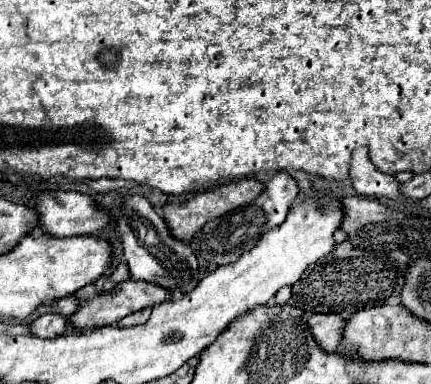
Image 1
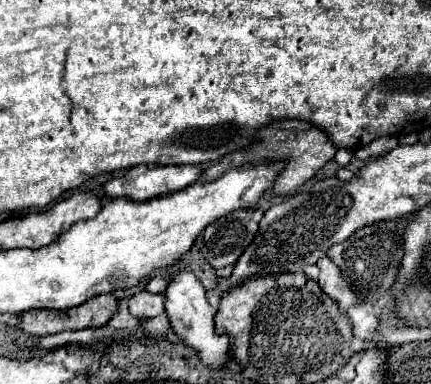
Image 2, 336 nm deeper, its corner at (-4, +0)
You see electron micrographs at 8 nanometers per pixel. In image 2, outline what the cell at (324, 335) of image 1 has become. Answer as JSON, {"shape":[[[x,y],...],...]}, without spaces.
{"shape":[[[322,256],[318,260],[318,268],[320,268],[320,276],[318,276],[318,284],[320,288],[334,300],[338,300],[340,308],[348,308],[352,304],[356,304],[356,294],[350,286],[346,286],[346,280],[342,278],[338,266],[334,266],[334,262],[328,256]]]}

